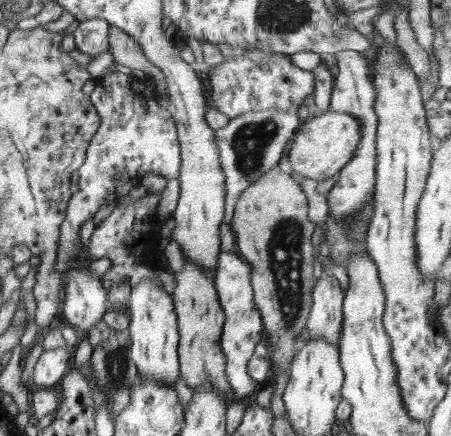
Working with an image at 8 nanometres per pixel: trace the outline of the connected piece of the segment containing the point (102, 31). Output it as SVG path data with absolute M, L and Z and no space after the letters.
M100 18L82 21L73 33L76 50L80 50L92 58L108 51L110 48L108 28L109 25Z

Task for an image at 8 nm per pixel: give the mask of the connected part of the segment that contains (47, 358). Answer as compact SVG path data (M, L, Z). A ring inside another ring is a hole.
M68 347L44 350L34 368L31 380L38 388L54 390L69 371L73 355L73 350Z

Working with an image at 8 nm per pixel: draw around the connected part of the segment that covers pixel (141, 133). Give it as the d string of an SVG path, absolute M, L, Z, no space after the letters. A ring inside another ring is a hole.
M123 71L106 73L97 80L91 101L100 117L100 126L91 138L85 154L85 162L78 170L78 191L68 201L66 217L60 225L57 256L54 270L61 277L68 260L85 251L80 241L80 226L92 220L102 206L117 202L141 184L146 174L160 174L166 180L178 178L181 170L178 127L172 110L165 110L158 103L157 89L146 87L146 80Z

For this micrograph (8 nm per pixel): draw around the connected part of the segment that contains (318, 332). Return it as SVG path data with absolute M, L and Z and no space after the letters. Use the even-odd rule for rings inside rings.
M333 275L320 278L311 288L312 304L305 330L310 338L324 338L330 344L340 344L342 328L342 302L344 292Z

